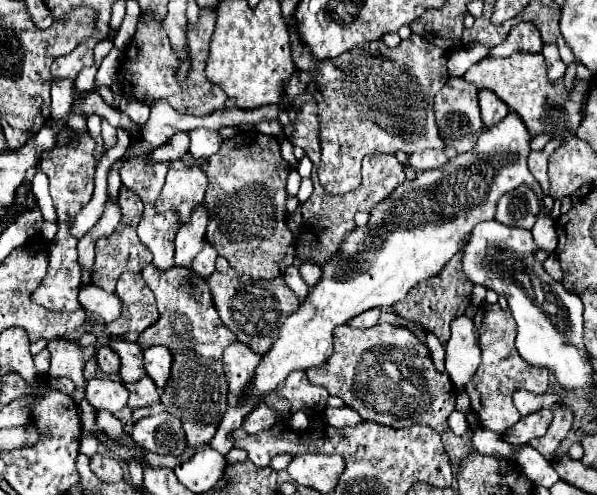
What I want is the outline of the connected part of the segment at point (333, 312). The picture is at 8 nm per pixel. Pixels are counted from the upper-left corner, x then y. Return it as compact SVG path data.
M509 113L503 121L485 129L469 153L453 157L439 169L417 173L413 181L405 181L391 197L379 201L369 213L369 225L355 227L347 233L335 257L321 265L319 283L309 289L309 295L299 309L281 325L281 335L261 357L255 377L243 389L237 405L227 407L211 447L221 455L227 455L233 449L233 431L243 425L245 417L259 401L275 391L291 371L305 371L325 363L333 351L333 329L337 325L347 323L367 309L391 307L397 301L403 301L407 291L419 281L437 275L443 265L465 247L471 229L477 223L495 217L497 201L501 195L509 193L511 187L527 185L529 189L535 189L541 210L531 233L539 249L553 253L557 247L557 231L543 205L541 187L527 169L529 141L531 137L527 135L523 121L515 113Z

